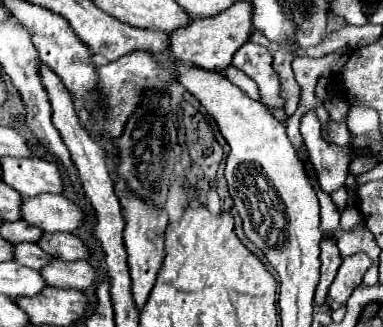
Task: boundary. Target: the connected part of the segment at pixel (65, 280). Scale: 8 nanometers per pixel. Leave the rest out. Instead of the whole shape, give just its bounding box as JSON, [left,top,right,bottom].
[40,260,98,290]

